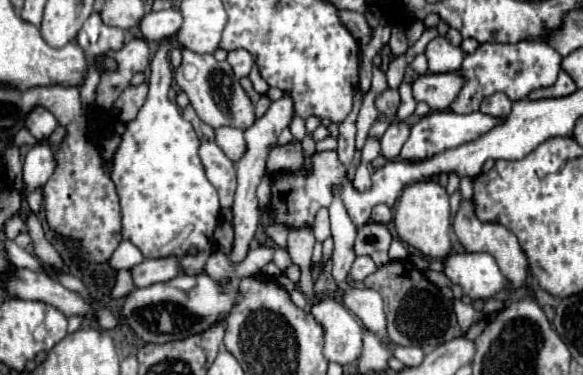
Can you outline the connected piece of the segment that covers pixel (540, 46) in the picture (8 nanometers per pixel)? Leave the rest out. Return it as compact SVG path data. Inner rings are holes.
M521 40L517 44L481 44L473 54L465 56L461 70L457 70L459 76L465 76L465 84L449 108L457 114L477 112L481 100L495 92L507 94L511 102L525 100L529 92L557 82L561 60L563 58L555 48L539 40Z

